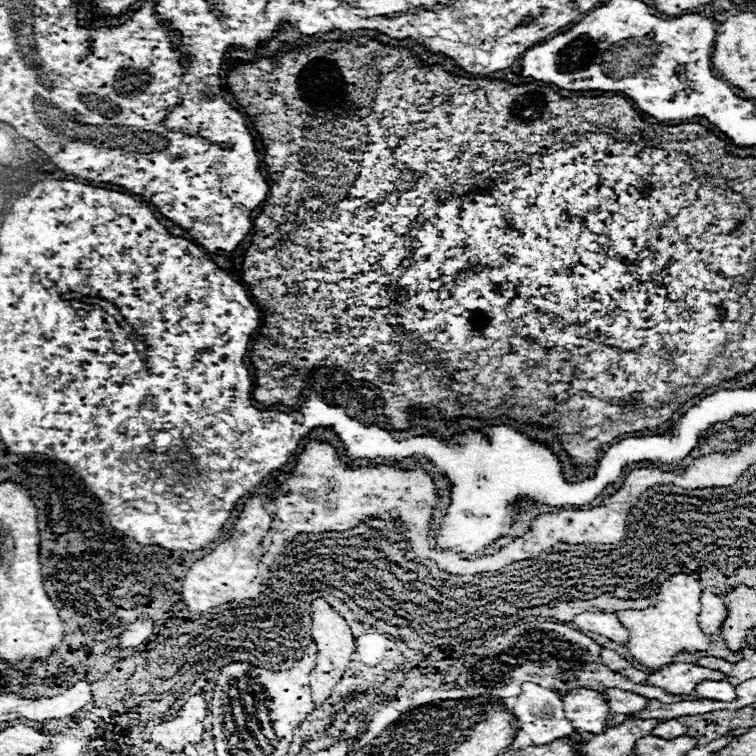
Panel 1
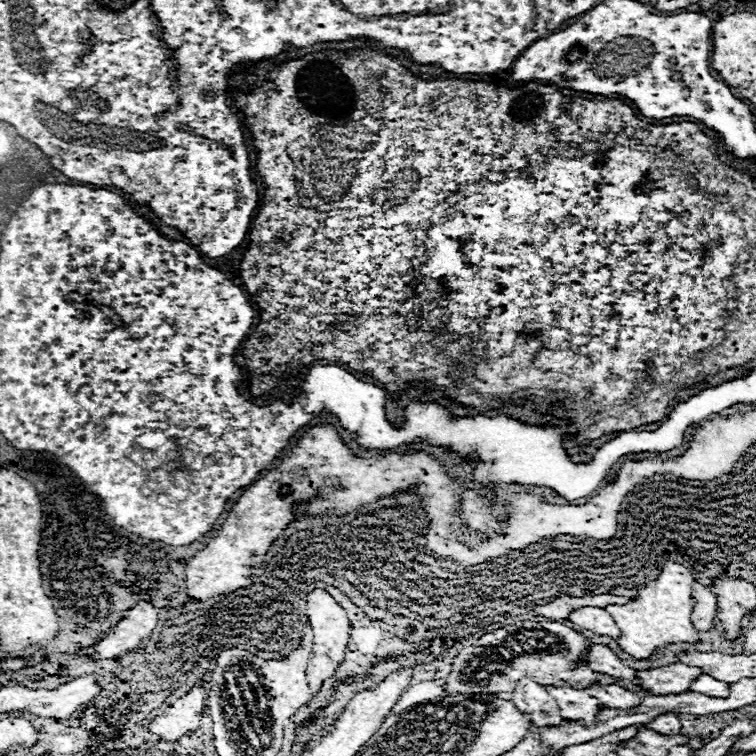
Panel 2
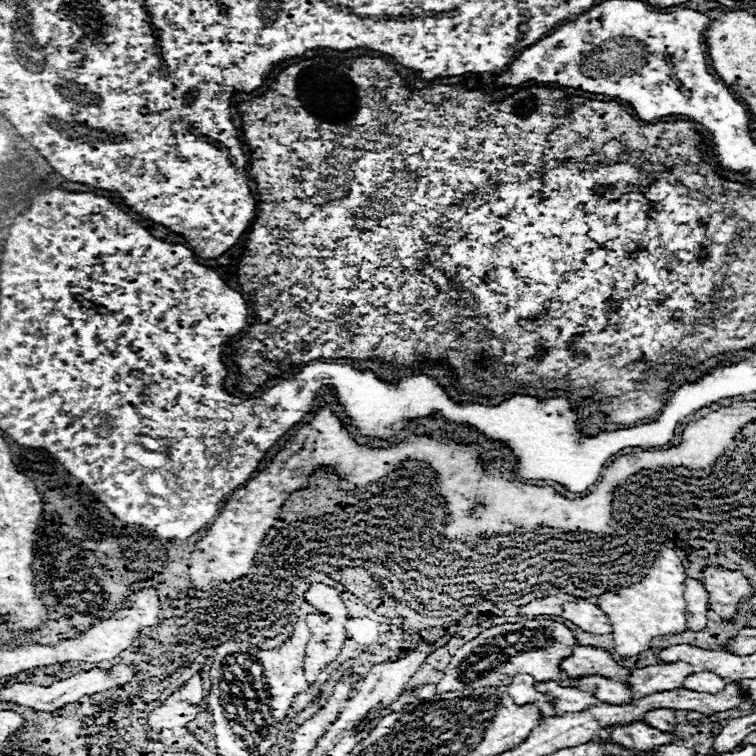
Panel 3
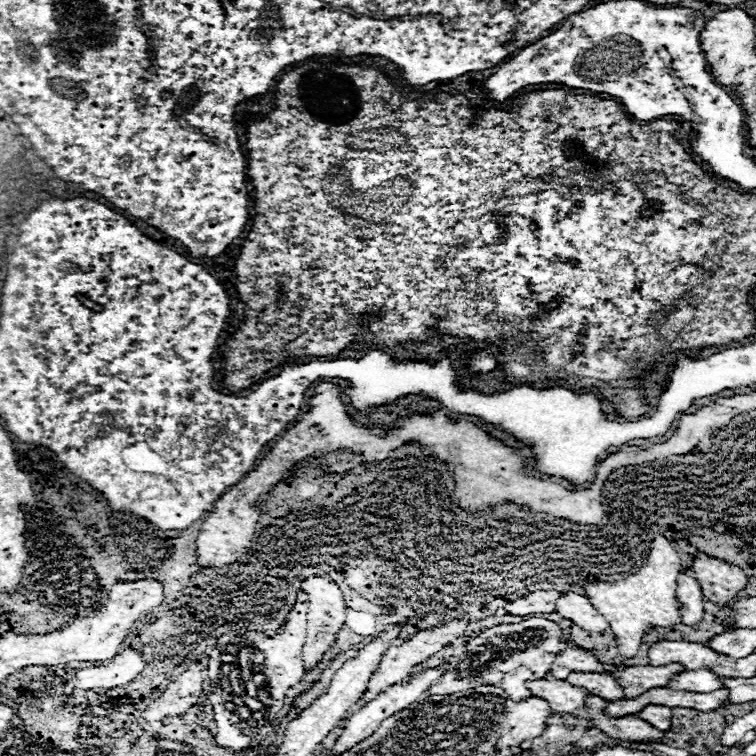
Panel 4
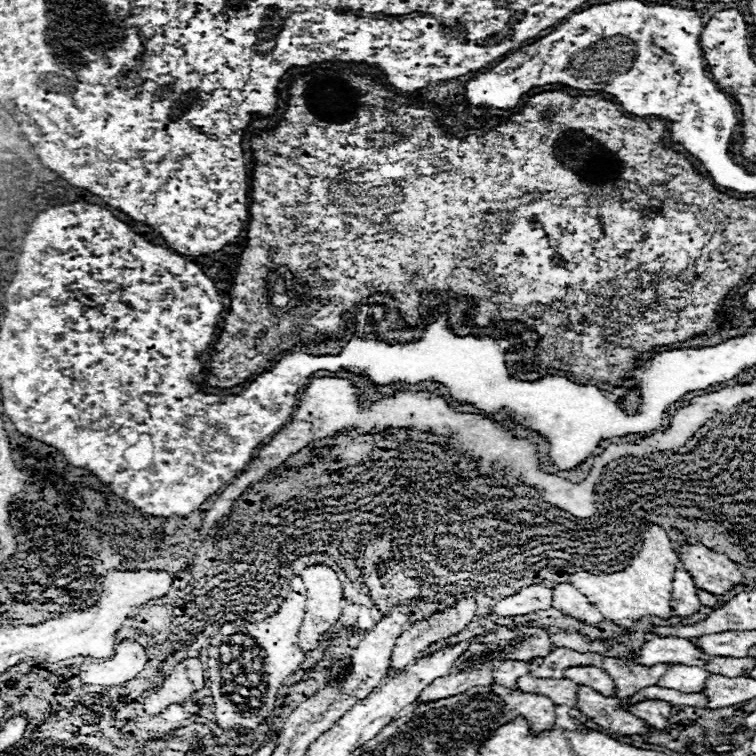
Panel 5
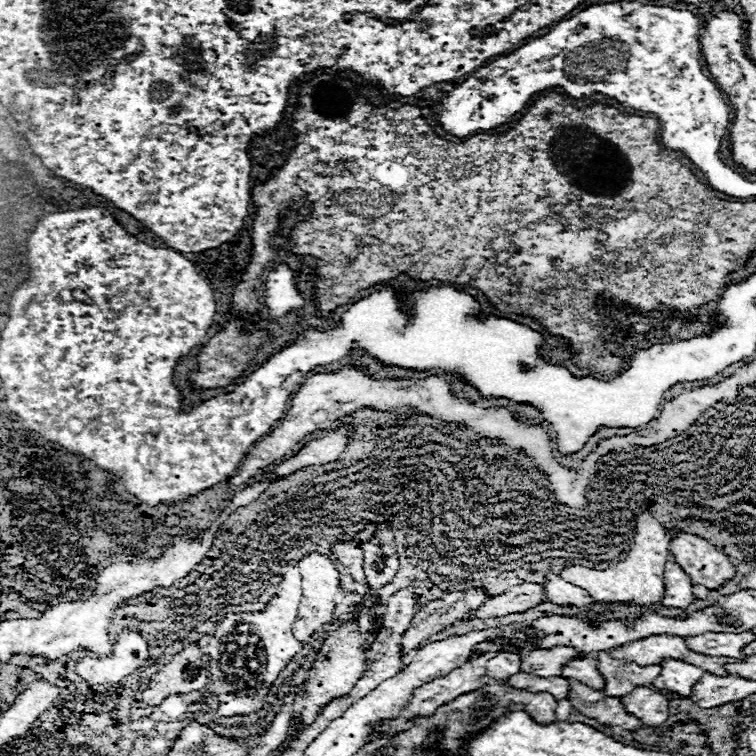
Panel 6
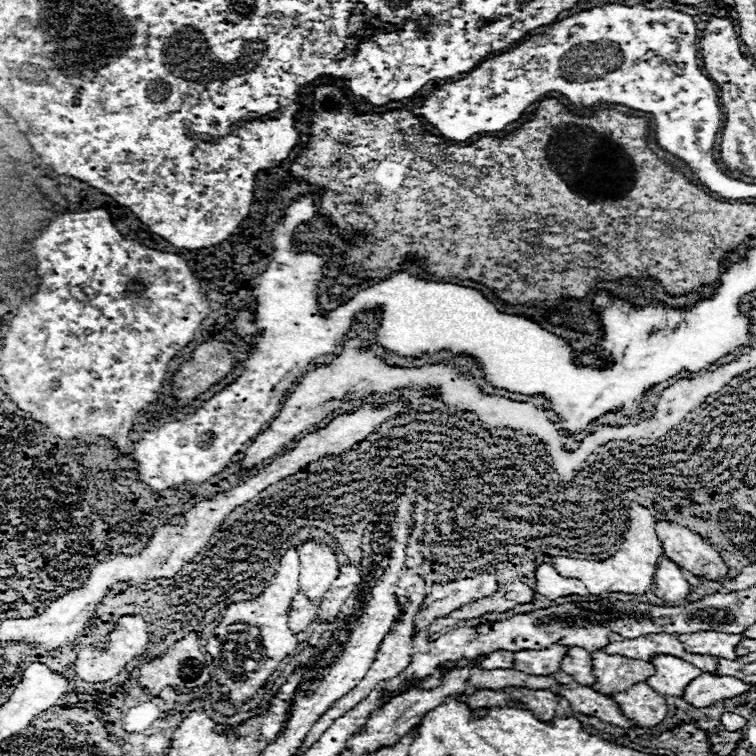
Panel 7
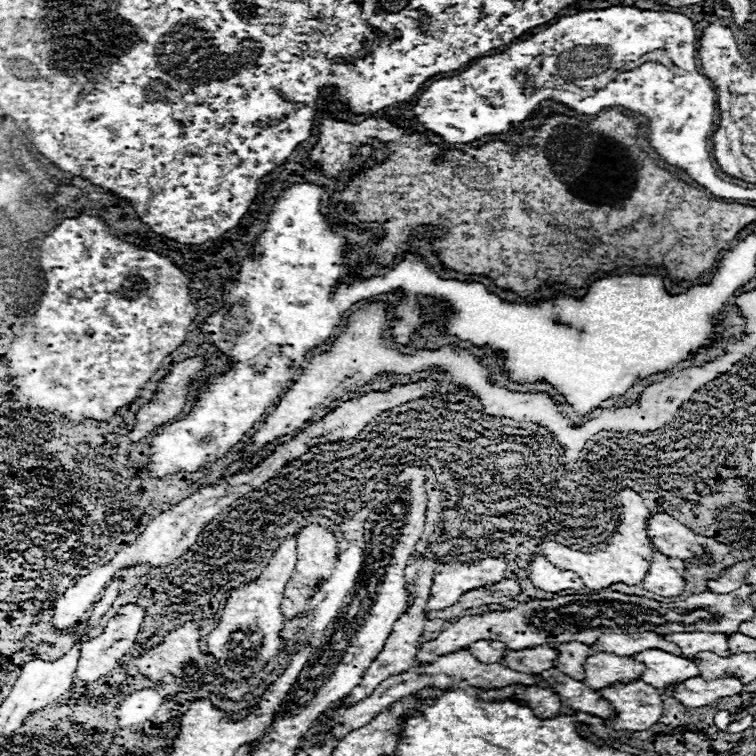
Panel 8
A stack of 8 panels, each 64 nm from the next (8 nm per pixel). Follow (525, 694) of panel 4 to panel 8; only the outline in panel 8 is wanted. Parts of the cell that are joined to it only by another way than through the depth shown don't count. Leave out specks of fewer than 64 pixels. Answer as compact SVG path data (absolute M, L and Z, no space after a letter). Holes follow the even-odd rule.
M476 642L470 648L472 656L476 656L480 662L484 664L494 664L494 662L502 662L502 656L506 652L504 644L500 642Z

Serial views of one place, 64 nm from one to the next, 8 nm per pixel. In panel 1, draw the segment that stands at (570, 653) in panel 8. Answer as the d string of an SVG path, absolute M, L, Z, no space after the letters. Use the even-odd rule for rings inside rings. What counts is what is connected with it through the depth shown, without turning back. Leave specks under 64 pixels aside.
M610 688L604 692L612 704L612 712L616 714L632 714L632 712L642 712L648 704L644 696L620 690L620 688Z

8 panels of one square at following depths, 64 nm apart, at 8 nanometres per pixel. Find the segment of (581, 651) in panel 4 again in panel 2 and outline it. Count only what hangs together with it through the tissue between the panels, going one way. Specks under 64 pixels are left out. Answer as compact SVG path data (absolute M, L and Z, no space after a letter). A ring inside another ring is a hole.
M594 644L590 648L590 660L588 666L592 666L592 670L598 672L606 672L610 676L620 676L622 680L630 680L636 682L636 670L630 668L624 660L620 660L610 648L602 646L602 644Z

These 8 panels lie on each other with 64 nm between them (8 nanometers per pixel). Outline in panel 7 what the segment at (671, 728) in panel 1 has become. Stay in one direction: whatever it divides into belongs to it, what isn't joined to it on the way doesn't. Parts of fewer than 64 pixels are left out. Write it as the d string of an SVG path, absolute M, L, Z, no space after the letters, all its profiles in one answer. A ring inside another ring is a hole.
M646 682L634 684L626 692L612 694L616 700L620 700L620 708L624 708L624 714L632 720L636 720L636 726L652 728L658 726L666 718L666 700L658 692L654 692Z

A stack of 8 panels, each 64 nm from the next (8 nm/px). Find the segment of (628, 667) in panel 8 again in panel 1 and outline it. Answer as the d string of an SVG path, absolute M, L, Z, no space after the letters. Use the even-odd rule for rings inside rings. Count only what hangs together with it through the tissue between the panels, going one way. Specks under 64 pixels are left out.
M674 662L664 670L658 670L654 674L648 674L646 684L656 684L662 686L668 692L684 692L684 694L692 694L696 684L700 684L702 680L726 680L724 672L718 670L710 670L704 666L696 666L696 664L686 664L686 662Z

